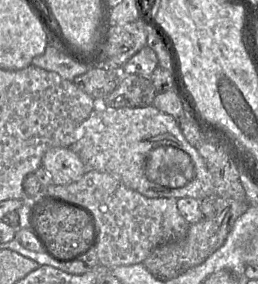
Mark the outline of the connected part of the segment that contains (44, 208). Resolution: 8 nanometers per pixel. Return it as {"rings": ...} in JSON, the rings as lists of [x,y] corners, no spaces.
{"rings":[[[46,202],[36,209],[33,222],[47,251],[58,260],[72,260],[92,246],[92,223],[80,209]]]}

